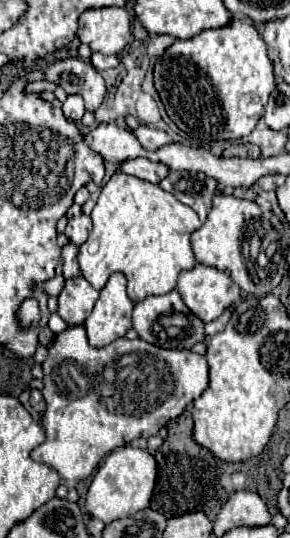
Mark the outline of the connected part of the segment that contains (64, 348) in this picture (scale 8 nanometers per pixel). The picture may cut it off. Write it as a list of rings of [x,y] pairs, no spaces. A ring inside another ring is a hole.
[[[70,326],[64,332],[56,334],[42,368],[42,394],[46,400],[42,424],[46,430],[46,442],[34,448],[32,458],[36,462],[52,466],[60,474],[62,484],[68,488],[74,488],[80,480],[90,476],[100,460],[114,448],[126,446],[130,440],[140,436],[156,436],[162,426],[166,426],[174,418],[180,418],[184,408],[208,386],[206,358],[194,354],[192,350],[164,350],[144,342],[142,338],[118,338],[110,346],[92,348],[86,340],[84,326]]]

